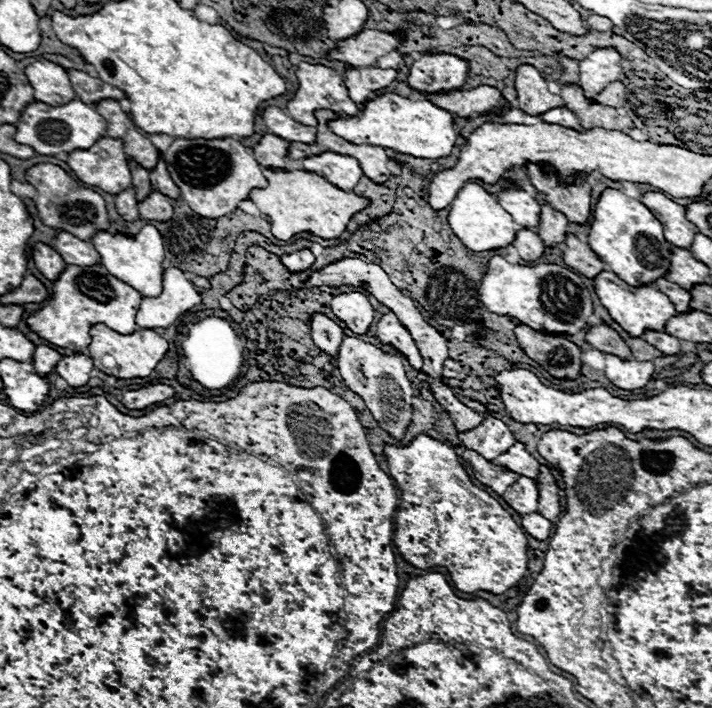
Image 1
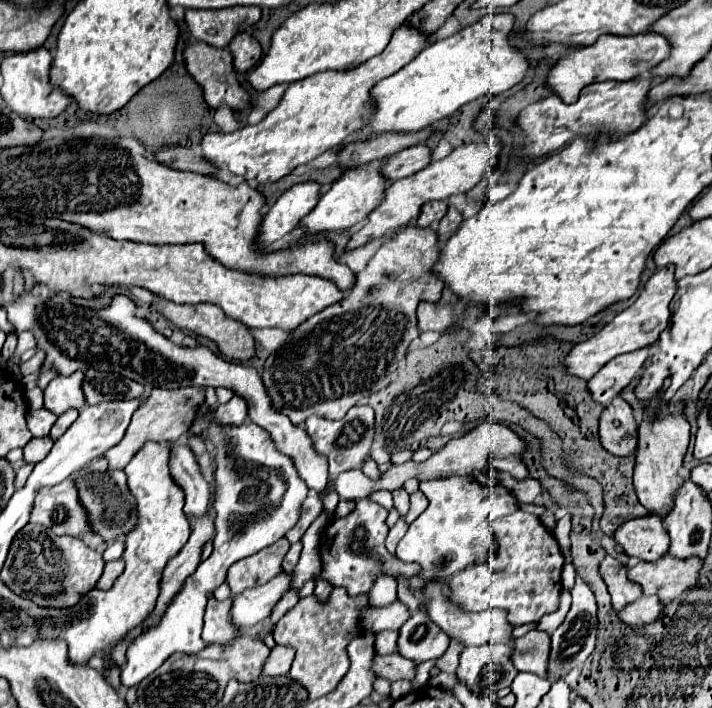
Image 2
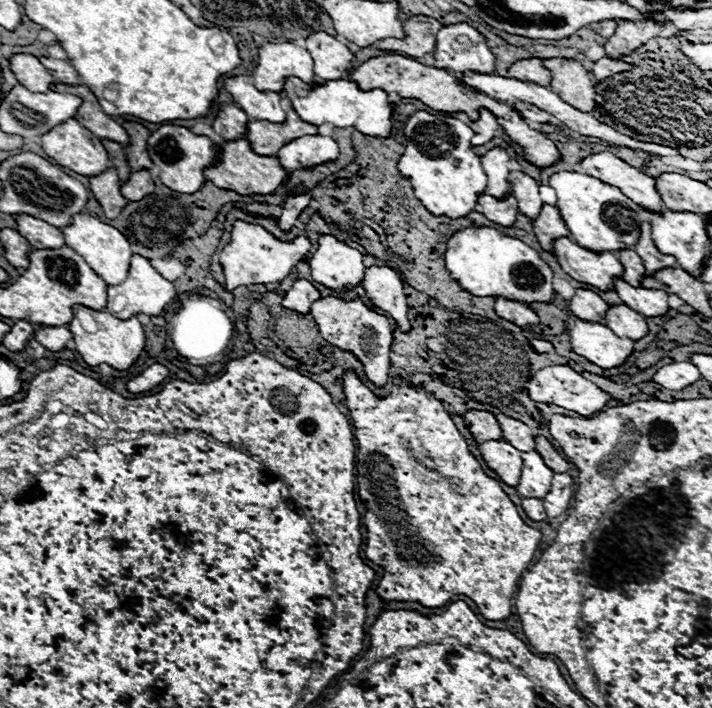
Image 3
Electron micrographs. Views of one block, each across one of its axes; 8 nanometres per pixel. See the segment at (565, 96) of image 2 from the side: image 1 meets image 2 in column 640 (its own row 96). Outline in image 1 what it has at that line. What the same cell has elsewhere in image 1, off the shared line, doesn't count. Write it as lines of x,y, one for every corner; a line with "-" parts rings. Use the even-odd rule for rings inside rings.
40,60
26,66
24,74
34,88
34,100
38,102
62,106
76,98
76,92
68,80
68,72
50,60

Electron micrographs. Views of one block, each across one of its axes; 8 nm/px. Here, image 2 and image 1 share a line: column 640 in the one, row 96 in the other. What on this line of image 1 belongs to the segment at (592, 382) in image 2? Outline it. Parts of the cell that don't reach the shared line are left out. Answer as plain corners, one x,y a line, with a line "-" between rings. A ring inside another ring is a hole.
346,64
344,72
344,84
348,88
348,96
362,104
370,96
376,96
376,90
386,88
390,82
396,80
396,70
394,68
352,68

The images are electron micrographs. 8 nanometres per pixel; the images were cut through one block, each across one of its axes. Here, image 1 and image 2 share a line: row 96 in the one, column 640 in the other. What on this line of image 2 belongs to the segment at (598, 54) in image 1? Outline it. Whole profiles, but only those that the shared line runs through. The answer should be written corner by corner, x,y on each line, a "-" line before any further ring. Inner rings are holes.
606,556
604,560
600,560
598,572
600,572
602,580
608,586
614,610
622,610
628,602
634,602
636,598
642,596
640,586
636,586
634,582
628,582
626,566
620,564
616,558

